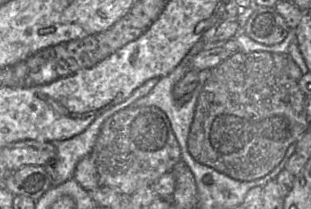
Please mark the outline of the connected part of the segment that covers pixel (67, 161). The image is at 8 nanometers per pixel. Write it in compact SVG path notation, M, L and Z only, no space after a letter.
M160 78L147 80L134 90L126 100L112 106L96 117L95 120L80 134L67 140L51 142L56 147L57 160L57 172L56 177L52 181L52 186L58 186L63 182L72 179L77 164L93 151L103 123L116 112L128 107L137 99L148 95L159 80Z

